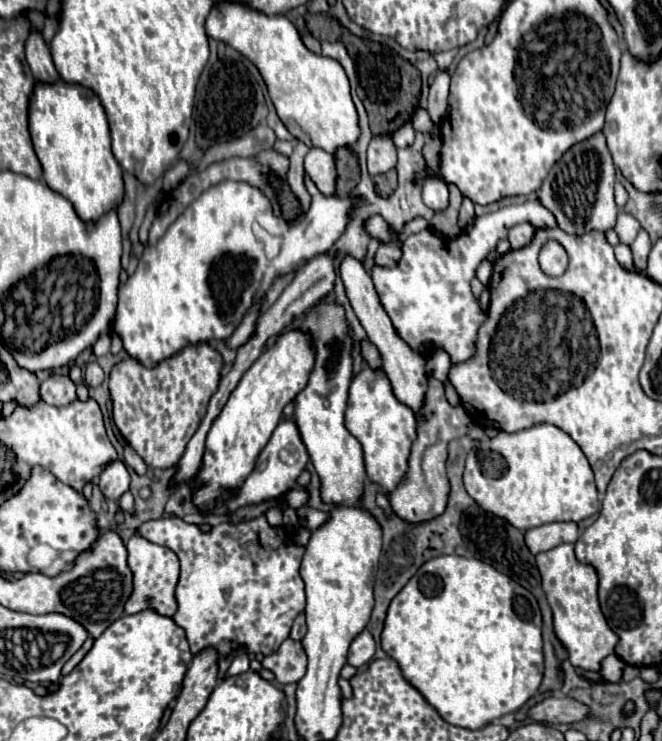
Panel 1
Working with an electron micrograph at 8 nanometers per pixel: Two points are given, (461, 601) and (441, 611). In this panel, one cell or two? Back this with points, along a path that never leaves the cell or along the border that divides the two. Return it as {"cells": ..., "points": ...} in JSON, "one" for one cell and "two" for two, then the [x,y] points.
{"cells":"one","points":[[451,601]]}

